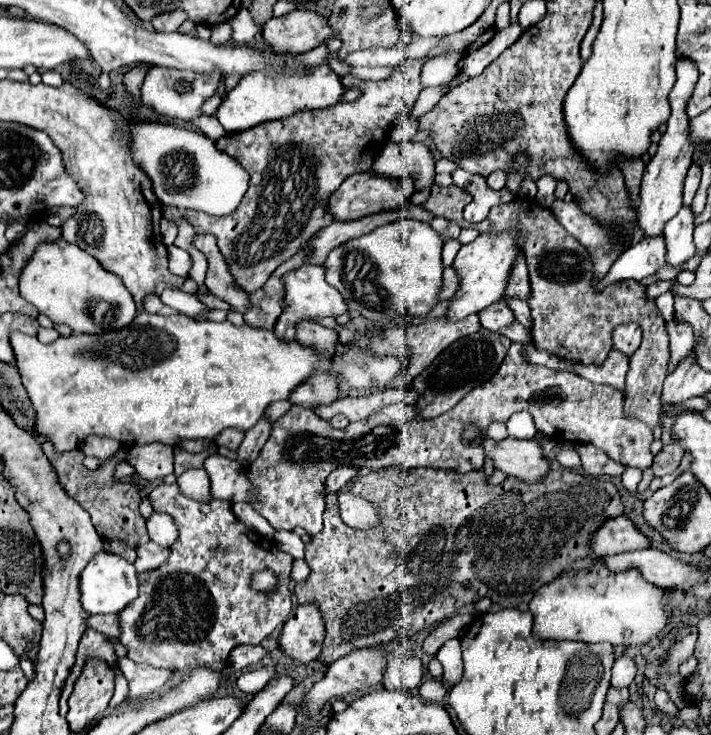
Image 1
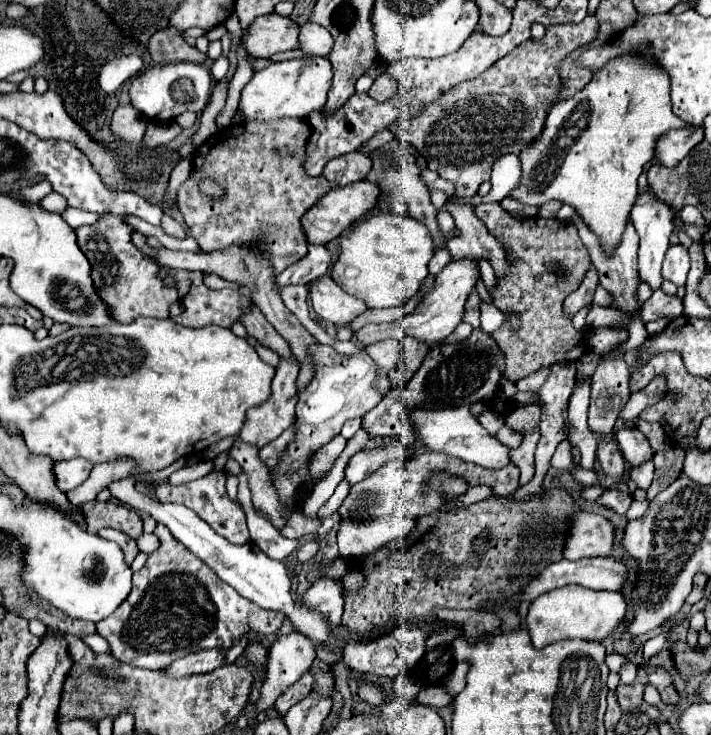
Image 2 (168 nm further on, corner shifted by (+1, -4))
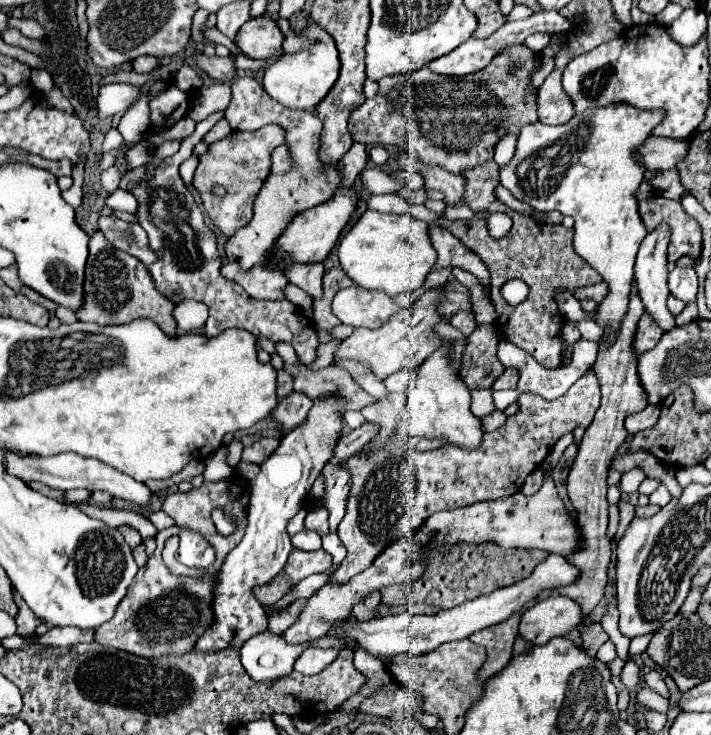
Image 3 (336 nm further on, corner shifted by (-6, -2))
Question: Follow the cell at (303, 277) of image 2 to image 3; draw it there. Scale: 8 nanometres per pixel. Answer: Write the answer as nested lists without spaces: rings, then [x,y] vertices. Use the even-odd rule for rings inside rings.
[[[237,262],[225,263],[221,267],[220,272],[223,277],[237,282],[241,285],[245,292],[251,297],[257,299],[285,299],[283,289],[287,287],[287,277],[283,271],[279,269],[271,269],[271,267],[263,267],[263,269],[251,269],[243,271]]]

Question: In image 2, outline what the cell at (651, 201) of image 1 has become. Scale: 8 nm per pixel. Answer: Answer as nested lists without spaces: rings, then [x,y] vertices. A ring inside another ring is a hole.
[[[652,191],[644,193],[644,195],[638,195],[636,205],[632,209],[632,225],[634,225],[634,229],[636,229],[638,237],[640,237],[640,249],[638,249],[638,273],[640,273],[640,279],[644,283],[648,283],[652,291],[656,291],[662,285],[662,275],[660,275],[662,259],[664,259],[664,253],[668,249],[668,239],[670,239],[672,229],[674,229],[672,211]]]

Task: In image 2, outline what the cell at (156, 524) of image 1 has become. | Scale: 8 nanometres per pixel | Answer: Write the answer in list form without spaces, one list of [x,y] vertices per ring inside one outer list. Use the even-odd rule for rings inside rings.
[[[142,533],[136,543],[138,543],[138,549],[140,549],[142,553],[146,553],[146,555],[150,555],[150,553],[152,553],[154,549],[158,549],[158,545],[160,545],[160,541],[158,541],[158,537],[156,537],[154,533]]]

